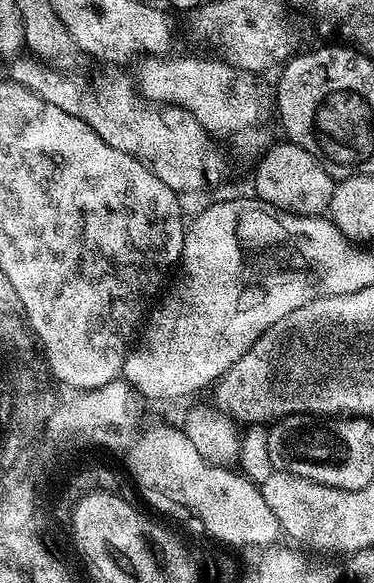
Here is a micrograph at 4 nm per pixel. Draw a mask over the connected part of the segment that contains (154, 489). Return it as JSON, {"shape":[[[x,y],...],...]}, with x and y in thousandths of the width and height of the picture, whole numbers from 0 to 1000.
{"shape":[[[425,726],[396,736],[385,746],[361,753],[361,762],[340,774],[340,801],[361,820],[361,828],[393,849],[417,849],[436,863],[460,863],[468,870],[492,870],[513,877],[543,895],[543,904],[575,925],[596,931],[620,931],[628,938],[711,940],[749,923],[746,895],[730,887],[730,873],[709,866],[709,852],[690,834],[682,835],[650,815],[636,815],[618,801],[586,801],[564,794],[505,756],[497,738],[455,732],[447,726]]]}

